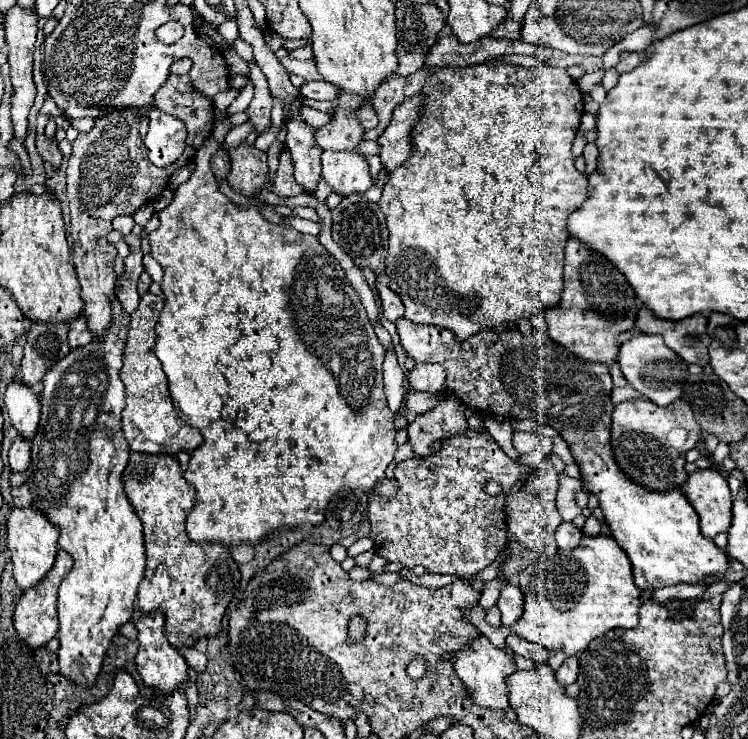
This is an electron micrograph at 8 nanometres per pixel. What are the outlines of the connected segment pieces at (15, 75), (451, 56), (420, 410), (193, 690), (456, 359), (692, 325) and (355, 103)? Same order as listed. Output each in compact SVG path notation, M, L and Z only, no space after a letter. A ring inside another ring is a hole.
M14 6L6 12L4 16L4 32L6 32L6 44L8 44L8 64L10 64L10 78L12 78L12 86L14 86L14 94L12 94L12 124L14 124L14 138L8 144L8 150L12 154L18 156L20 164L22 164L22 178L30 178L32 176L32 164L28 158L28 152L24 148L24 138L26 138L26 118L28 112L34 104L34 82L32 82L32 52L34 52L34 42L36 42L36 32L38 32L38 16L34 14L34 10L24 10L20 6Z
M454 36L438 38L426 58L426 68L442 68L442 66L466 66L466 64L482 64L494 56L504 54L530 54L536 56L538 50L532 44L522 40L506 40L506 38L480 38L470 44L460 44Z
M410 390L407 396L407 406L409 411L415 416L424 414L437 406L442 400L442 396L429 394L426 392L414 392Z
M190 678L188 684L186 685L186 699L188 701L188 708L191 713L195 712L198 705L198 692L195 680Z
M400 318L396 322L396 328L400 334L402 348L408 352L408 356L416 364L444 366L448 374L446 388L452 390L466 406L490 416L538 420L540 424L548 424L560 432L560 436L568 442L576 462L580 464L584 488L588 492L598 494L600 508L604 510L604 518L610 528L610 534L620 544L620 548L628 554L632 562L632 570L634 570L634 584L640 590L654 592L658 588L676 586L676 584L710 586L708 578L720 572L732 570L732 558L724 550L720 550L714 544L714 540L704 538L700 534L698 514L682 492L678 490L652 492L630 482L624 474L620 474L620 468L610 448L610 414L614 410L614 404L610 400L612 378L610 378L608 366L592 364L592 362L584 362L576 358L566 348L560 348L560 344L552 342L548 334L538 332L538 330L534 330L530 336L520 334L518 328L510 328L498 334L494 334L492 330L482 330L476 336L470 336L468 340L464 340L462 344L448 330L442 330L438 326L414 324L406 318Z
M640 308L636 318L636 328L644 334L660 334L668 348L672 348L688 364L706 366L708 364L708 344L710 336L706 332L706 316L694 314L684 320L660 320L648 308Z
M340 92L338 96L338 108L334 112L334 118L330 124L320 126L314 130L316 144L330 150L344 150L344 152L358 152L358 144L362 142L364 128L354 118L352 110L356 110L362 104L364 98L352 92Z

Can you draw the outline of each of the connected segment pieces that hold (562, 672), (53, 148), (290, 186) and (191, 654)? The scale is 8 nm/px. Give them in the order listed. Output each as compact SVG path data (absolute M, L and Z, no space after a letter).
M566 658L564 664L556 670L556 680L560 682L560 686L570 686L572 682L576 682L578 676L578 660L576 658Z
M38 136L36 138L36 148L38 148L44 162L48 162L52 168L60 168L64 156L62 156L56 140L48 140L46 136Z
M282 150L282 154L280 154L280 166L274 174L272 192L278 194L278 196L298 196L298 194L302 194L300 184L296 184L296 180L294 180L294 166L292 166L292 158L290 158L288 150Z
M186 648L184 652L184 658L186 658L186 662L188 662L188 666L194 670L194 672L204 672L206 670L206 662L208 662L208 658L206 658L206 654L202 654L202 652L198 652L196 648Z

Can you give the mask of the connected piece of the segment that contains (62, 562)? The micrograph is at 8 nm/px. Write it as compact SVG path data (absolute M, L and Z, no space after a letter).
M58 550L58 556L56 556L56 562L52 566L52 570L44 576L44 580L40 580L30 592L24 590L20 602L16 604L16 610L14 610L14 628L16 628L16 634L22 642L28 642L28 646L46 646L58 632L58 614L56 614L56 592L58 592L58 586L62 582L62 578L70 572L72 568L72 556L64 550Z

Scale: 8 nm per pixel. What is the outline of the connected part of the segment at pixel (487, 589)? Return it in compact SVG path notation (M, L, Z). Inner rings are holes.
M494 578L494 580L490 580L490 582L484 584L484 588L482 588L482 592L480 592L480 606L482 606L484 610L488 610L488 608L492 608L492 606L496 604L498 594L500 594L500 590L502 590L504 584L506 584L506 582L504 582L502 578Z

